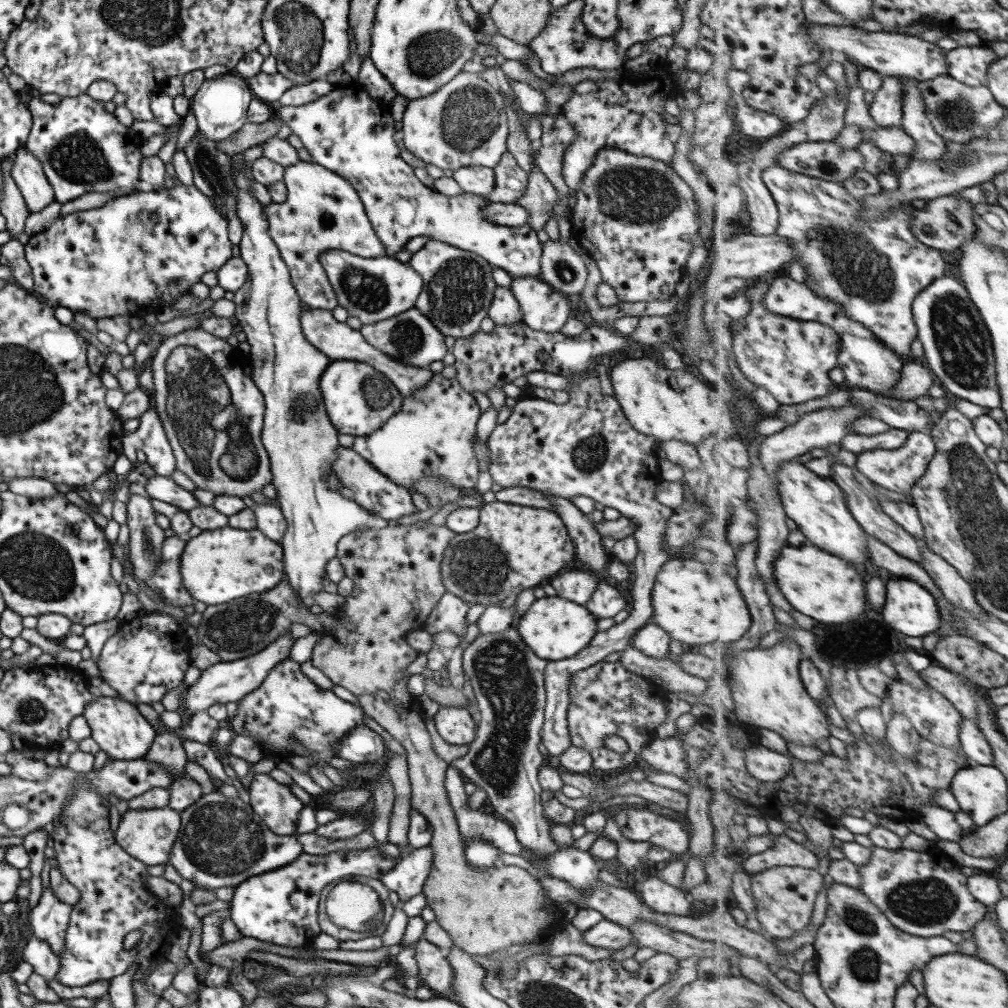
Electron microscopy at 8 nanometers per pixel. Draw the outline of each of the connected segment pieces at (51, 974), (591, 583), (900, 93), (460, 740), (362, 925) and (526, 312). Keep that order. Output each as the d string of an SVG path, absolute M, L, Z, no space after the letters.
M32 935L22 950L22 960L33 966L34 972L46 980L56 978L60 971L59 956L52 947L42 939Z
M572 570L558 573L551 581L560 598L585 606L600 579L588 570Z
M884 77L883 84L871 104L874 120L888 129L902 127L904 105L906 105L906 92L902 77Z
M441 706L435 715L436 730L451 745L470 745L476 738L476 724L467 706Z
M348 875L332 880L322 888L320 894L317 915L321 932L344 942L370 936L380 937L387 929L395 909L389 894L390 889L378 878Z
M512 277L510 291L516 296L520 310L522 310L522 323L526 323L532 330L548 333L560 332L564 323L572 317L572 308L563 293L556 292L540 278Z

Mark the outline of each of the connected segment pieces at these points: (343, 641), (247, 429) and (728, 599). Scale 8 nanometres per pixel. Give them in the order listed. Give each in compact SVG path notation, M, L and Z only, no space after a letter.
M429 521L414 525L387 525L381 529L356 530L342 537L337 544L337 557L344 567L345 576L355 583L352 593L345 598L342 610L336 618L355 622L357 630L346 631L343 623L323 631L314 646L311 664L322 671L337 686L354 694L363 712L373 718L387 730L394 740L406 750L407 770L411 784L412 806L420 811L432 825L432 840L429 844L434 851L432 870L424 882L422 894L428 906L435 914L435 921L452 937L455 946L472 956L490 955L496 950L514 946L514 944L532 943L536 937L545 936L546 930L555 922L554 913L542 910L547 906L547 896L540 881L516 865L503 865L482 869L468 865L464 857L464 840L460 834L457 817L445 787L445 773L449 765L436 755L432 737L426 729L424 708L419 698L407 692L407 680L404 669L418 656L405 640L404 635L415 630L422 630L428 616L440 597L446 592L442 582L441 562L444 551L456 536L446 525L437 526Z
M195 326L192 329L185 330L184 332L175 334L171 337L166 337L162 341L161 345L156 349L156 352L151 358L151 362L148 364L152 368L153 381L154 381L154 406L160 418L161 424L165 430L167 439L171 444L175 456L176 468L181 470L196 484L197 488L202 490L208 490L208 492L214 492L216 496L236 496L238 498L244 498L249 496L252 492L262 492L264 486L272 484L272 471L270 470L270 459L265 446L261 441L261 432L263 428L265 402L262 391L256 386L256 383L252 380L251 375L246 375L244 367L250 363L250 354L242 352L239 347L231 346L226 339L222 339L219 336L210 334L200 327Z
M693 553L691 556L688 556L688 557L672 557L668 562L665 562L661 566L660 571L658 571L658 574L656 575L656 580L654 581L654 586L652 589L652 606L654 608L654 612L653 612L654 623L659 628L662 628L672 639L678 640L678 641L680 641L680 643L684 644L686 648L696 648L698 645L712 644L714 642L718 642L718 643L722 643L722 644L726 644L726 645L728 645L730 643L734 644L738 641L742 641L746 637L746 635L751 631L752 626L754 626L754 618L752 617L752 614L751 614L751 607L750 607L750 604L748 604L748 600L747 600L746 596L744 596L744 592L743 592L742 588L740 588L739 580L736 579L733 575L730 575L729 573L727 573L725 571L718 571L718 572L724 572L724 576L714 576L714 582L712 582L712 578L710 578L710 576L708 576L708 572L712 572L712 570L709 568L705 557L701 556L701 554Z

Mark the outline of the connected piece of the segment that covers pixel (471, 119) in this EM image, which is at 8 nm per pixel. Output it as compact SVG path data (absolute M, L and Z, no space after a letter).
M460 71L450 82L436 92L414 100L409 100L401 125L404 134L404 146L424 163L432 164L444 170L456 171L463 167L482 166L494 169L507 152L507 140L510 137L508 124L511 114L506 114L504 99L500 90L480 77L479 72Z

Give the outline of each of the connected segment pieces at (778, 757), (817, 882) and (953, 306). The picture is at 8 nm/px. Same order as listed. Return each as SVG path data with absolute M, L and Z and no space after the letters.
M747 743L746 757L749 772L759 783L777 783L793 770L790 756L762 745L755 746Z
M777 866L753 875L753 891L756 897L756 916L773 940L792 939L800 936L814 918L814 906L818 892L824 888L829 876L822 871L804 866Z
M945 277L932 284L916 299L915 316L919 326L919 340L925 350L925 361L934 370L939 383L957 398L966 399L989 409L1002 407L1003 391L1000 390L993 334L980 307L974 302L971 292L962 280Z

